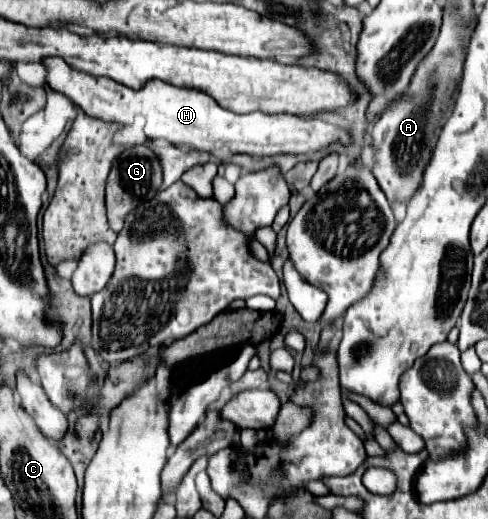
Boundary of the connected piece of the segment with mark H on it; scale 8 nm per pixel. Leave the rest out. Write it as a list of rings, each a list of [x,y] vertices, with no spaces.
[[[45,58],[47,66],[47,84],[71,98],[85,114],[101,118],[105,122],[135,124],[141,126],[145,136],[151,140],[163,138],[171,144],[191,144],[201,152],[215,154],[221,148],[231,152],[245,152],[251,156],[275,156],[283,152],[291,154],[311,154],[315,150],[327,148],[331,142],[349,144],[349,136],[335,124],[329,124],[321,118],[301,118],[295,114],[265,114],[249,112],[235,114],[227,108],[221,108],[209,94],[179,88],[165,84],[163,80],[149,80],[143,88],[133,90],[125,84],[119,84],[111,78],[83,74],[65,66],[63,58]]]

